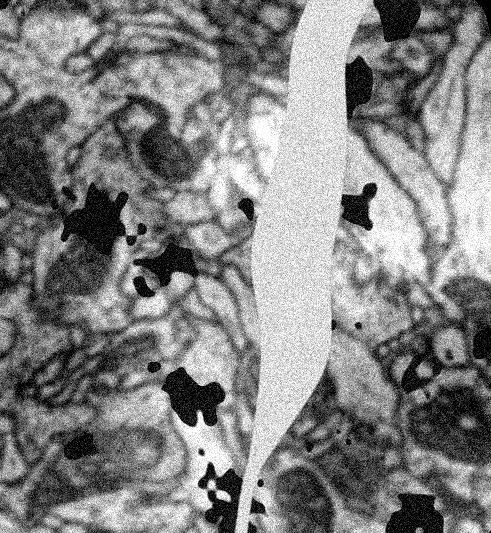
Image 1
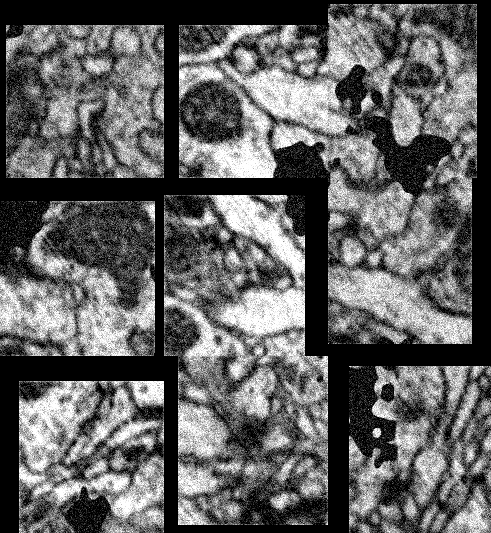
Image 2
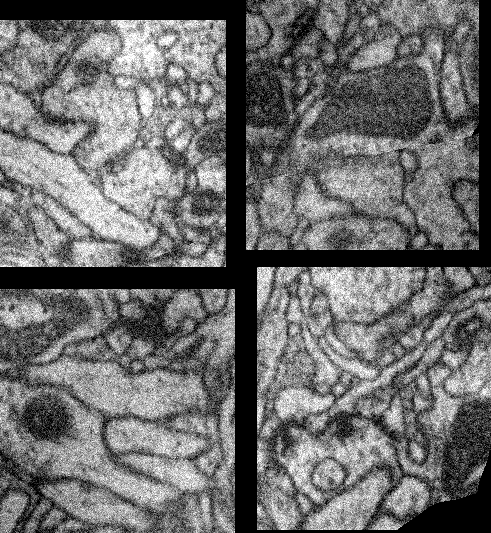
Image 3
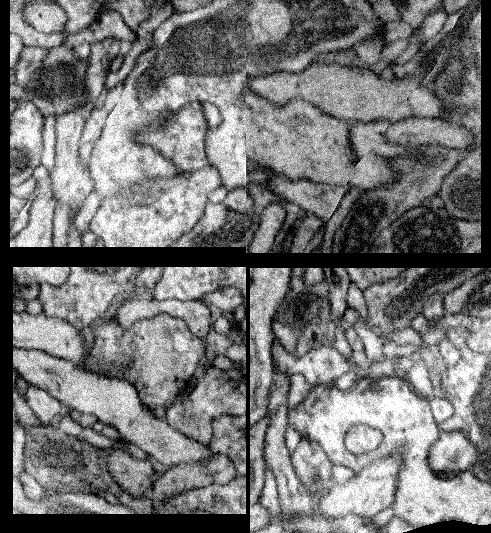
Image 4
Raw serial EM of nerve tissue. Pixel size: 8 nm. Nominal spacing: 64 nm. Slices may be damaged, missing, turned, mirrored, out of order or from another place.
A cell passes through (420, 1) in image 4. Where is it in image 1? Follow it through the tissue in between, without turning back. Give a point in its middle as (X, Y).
(238, 169)

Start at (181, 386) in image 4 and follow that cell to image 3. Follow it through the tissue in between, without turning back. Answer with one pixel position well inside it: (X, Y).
(84, 91)

